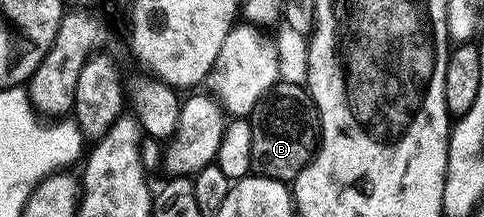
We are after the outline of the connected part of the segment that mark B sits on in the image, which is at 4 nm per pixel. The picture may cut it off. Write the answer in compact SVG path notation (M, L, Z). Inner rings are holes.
M279 81L266 92L248 117L252 125L253 174L289 184L308 166L320 146L318 106L301 82Z

